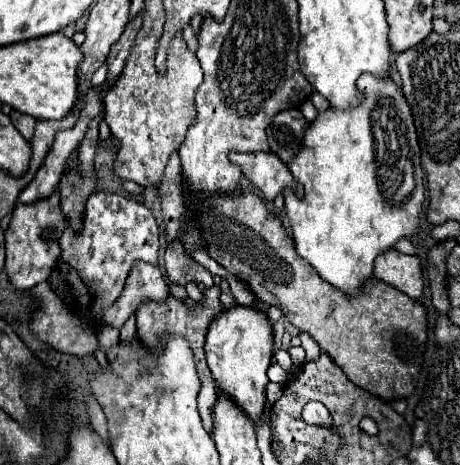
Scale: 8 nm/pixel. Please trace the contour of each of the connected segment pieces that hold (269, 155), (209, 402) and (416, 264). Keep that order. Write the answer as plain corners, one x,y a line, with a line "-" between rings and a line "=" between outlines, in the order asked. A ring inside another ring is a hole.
231,152
229,160
233,164
239,164
245,178
249,178
263,192
267,202
275,200
277,194
281,194
285,188
297,186
289,168
281,164
281,160
273,156
273,152
255,152
255,154
=
211,286
205,290
205,300
201,302
201,306
197,308
187,308
183,302
175,300
173,296
169,296
169,300
165,304
141,304
141,308
137,310
137,334
139,340
143,340
145,346
153,348
153,346
161,346
161,338
163,334
167,336
183,336
189,340
191,350
195,354
195,364
197,364
197,374
201,380
201,392
199,392
199,408
207,408
207,416
205,416
205,428
207,432
213,430
213,406
217,404
217,390
215,390
215,382
213,376
205,364
205,336
209,330
209,324
223,312
223,304
221,304
221,290
219,286
=
387,252
375,260
375,278
395,286
409,298
421,298
423,294
423,268
419,256
407,256
401,252

